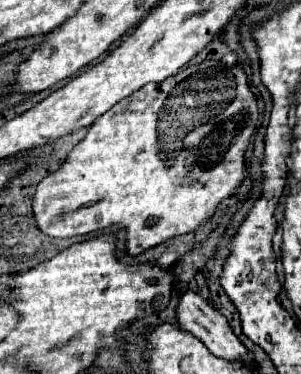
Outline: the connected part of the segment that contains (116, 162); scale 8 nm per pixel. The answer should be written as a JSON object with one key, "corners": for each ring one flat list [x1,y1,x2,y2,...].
{"corners":[[204,60,202,64,196,64,192,68,182,68,178,74,166,78,164,82,160,84,146,84,142,86,140,90,136,90,134,94,130,94,128,98,120,100,112,110,108,110,106,114,102,114,92,126,90,126,90,132,86,134,86,138,74,146,74,150,68,154,64,166,46,176,38,188,36,188,36,194,34,194,34,216,36,216,36,222,38,222,38,228,52,236,52,238,68,238,68,236,78,236,78,234,88,234,88,232,96,232,96,230,102,230,102,228,108,228,112,224,122,224,126,226,128,234,126,234,126,248,132,256,144,252,146,248,152,248,164,240,170,240,174,236,182,236,182,234,188,234,192,230,196,230,198,226,206,224,218,204,224,200,224,198,230,198,234,194,234,190,242,184,244,176,246,176,246,164,244,164,244,152,246,152,246,146,252,138,252,134,256,132,256,122,258,122,258,100,256,96,252,94,250,90,250,84,248,84,248,78,246,78,246,72,240,68,240,66,228,66,228,64,222,64,218,60]]}

